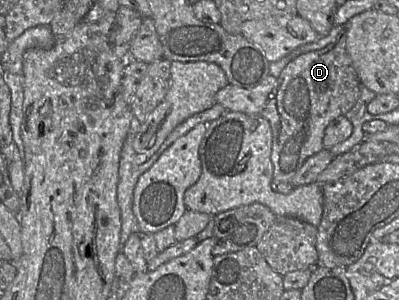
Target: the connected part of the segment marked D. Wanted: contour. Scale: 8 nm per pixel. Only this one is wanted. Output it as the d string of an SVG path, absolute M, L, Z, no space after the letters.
M345 25L333 42L322 49L300 54L284 67L276 79L277 84L260 116L269 121L272 130L273 181L291 183L305 160L323 149L324 131L329 123L345 115L358 100L361 82L346 50Z

